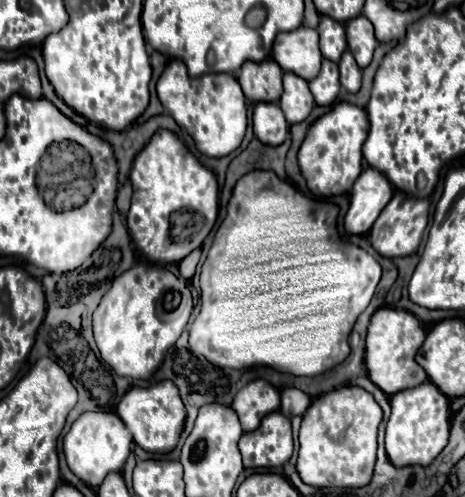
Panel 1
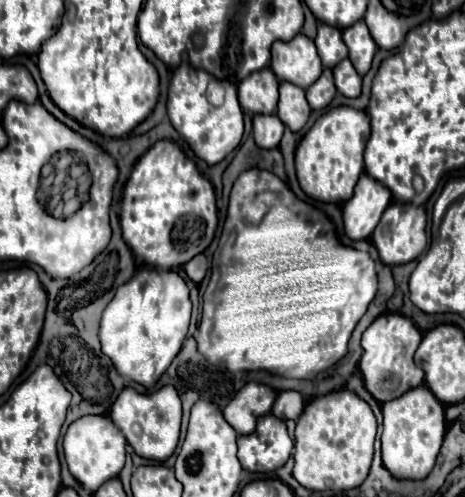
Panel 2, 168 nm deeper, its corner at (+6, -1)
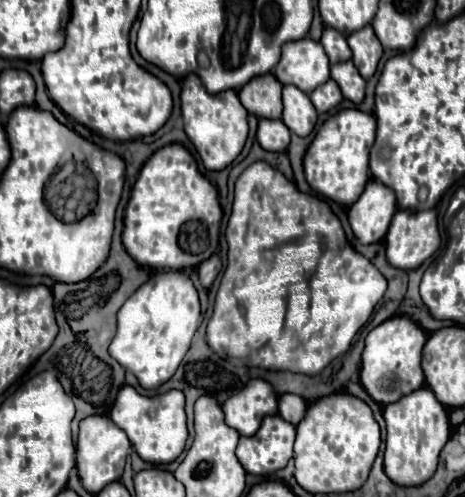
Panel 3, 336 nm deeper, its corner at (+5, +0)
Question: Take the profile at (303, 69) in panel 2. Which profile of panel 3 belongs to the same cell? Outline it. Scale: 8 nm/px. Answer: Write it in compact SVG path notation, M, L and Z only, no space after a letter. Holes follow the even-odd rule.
M309 37L285 43L275 77L283 85L299 87L303 93L315 91L329 79L329 59L323 45Z

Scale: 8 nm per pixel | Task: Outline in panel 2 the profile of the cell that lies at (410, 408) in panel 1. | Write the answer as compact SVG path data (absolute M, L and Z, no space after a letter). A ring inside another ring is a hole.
M418 386L402 394L400 398L384 402L382 414L384 414L382 460L388 472L396 478L410 478L410 480L426 478L436 462L446 432L442 402L436 400L436 396L426 386Z

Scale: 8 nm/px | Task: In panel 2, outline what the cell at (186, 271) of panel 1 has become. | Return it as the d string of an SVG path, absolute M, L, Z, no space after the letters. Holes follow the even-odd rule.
M204 254L194 256L194 260L190 260L190 262L184 264L184 272L188 274L188 278L192 282L198 284L204 278L204 274L206 274L206 256Z

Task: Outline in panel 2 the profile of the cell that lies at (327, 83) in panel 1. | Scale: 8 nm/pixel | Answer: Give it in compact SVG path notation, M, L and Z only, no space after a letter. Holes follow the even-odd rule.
M324 68L322 76L310 88L306 88L306 100L310 102L312 110L322 110L332 102L334 96L336 96L336 84L332 70Z

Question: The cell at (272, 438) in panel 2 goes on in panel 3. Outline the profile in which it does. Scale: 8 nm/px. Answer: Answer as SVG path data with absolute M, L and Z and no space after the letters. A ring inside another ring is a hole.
M279 415L263 419L253 437L241 437L237 445L237 459L247 473L267 475L279 471L293 457L295 427Z

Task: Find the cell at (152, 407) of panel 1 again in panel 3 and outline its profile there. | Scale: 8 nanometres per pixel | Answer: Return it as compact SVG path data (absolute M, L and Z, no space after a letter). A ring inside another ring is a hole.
M123 385L111 409L111 419L117 427L121 427L127 433L137 455L143 461L153 465L175 461L183 453L189 437L187 415L185 415L185 395L177 389L165 395L145 397L145 395L139 395L131 385Z

